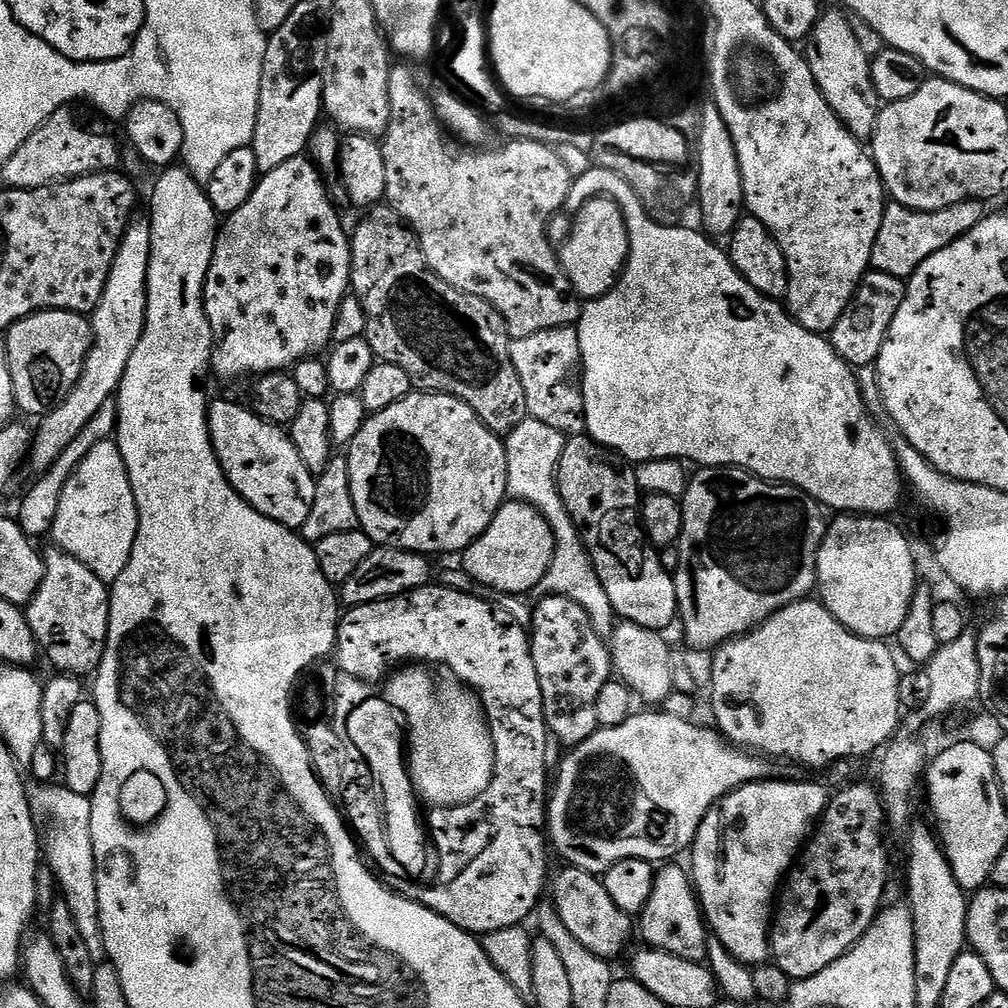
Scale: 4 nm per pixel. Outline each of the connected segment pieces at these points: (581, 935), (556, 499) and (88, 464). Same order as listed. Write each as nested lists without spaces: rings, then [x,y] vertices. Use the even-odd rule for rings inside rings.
[[[571,866],[561,867],[561,872],[551,877],[550,901],[561,916],[563,925],[570,934],[582,942],[591,954],[609,962],[624,952],[624,947],[634,936],[634,920],[629,913],[618,910],[618,906],[606,894],[603,879],[595,872],[587,872]],[[552,892],[552,895],[551,895]]]
[[[531,418],[523,420],[514,431],[508,433],[504,440],[508,496],[513,501],[537,508],[546,518],[554,534],[554,554],[540,583],[539,595],[565,596],[578,602],[578,606],[582,606],[582,610],[590,614],[590,622],[596,633],[607,637],[614,627],[617,614],[610,606],[610,598],[606,598],[606,590],[594,570],[581,529],[577,528],[576,523],[570,518],[562,502],[562,494],[556,485],[556,471],[562,458],[565,439],[561,432],[546,426],[546,422],[538,422]]]
[[[115,439],[102,440],[82,458],[61,490],[50,536],[56,539],[59,551],[78,558],[82,566],[111,586],[130,562],[139,525],[138,506],[120,448]]]

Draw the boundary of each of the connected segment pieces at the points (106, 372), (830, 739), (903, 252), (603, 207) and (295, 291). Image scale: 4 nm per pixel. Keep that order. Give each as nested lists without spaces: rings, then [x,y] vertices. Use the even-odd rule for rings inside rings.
[[[142,218],[133,219],[132,223],[128,225],[128,228],[124,232],[124,236],[120,239],[120,245],[118,246],[118,254],[114,258],[114,266],[110,266],[110,278],[106,278],[106,290],[102,290],[102,298],[98,302],[98,306],[94,311],[90,313],[90,323],[92,325],[92,344],[88,348],[88,357],[84,363],[84,373],[80,375],[80,380],[77,382],[75,388],[73,388],[72,393],[66,397],[65,400],[60,401],[60,404],[52,409],[51,412],[47,413],[39,421],[40,429],[37,427],[35,429],[34,435],[32,437],[32,447],[30,449],[30,464],[33,464],[37,468],[37,473],[43,473],[54,463],[55,459],[62,454],[62,450],[65,450],[66,446],[78,437],[78,432],[82,430],[90,418],[94,417],[94,414],[97,413],[98,409],[101,408],[101,405],[105,404],[106,398],[117,395],[120,390],[120,383],[122,378],[126,374],[126,366],[130,362],[130,356],[134,354],[134,350],[138,346],[138,342],[142,338],[142,330],[144,329],[144,323],[146,322],[146,302],[148,301],[148,271],[150,270],[150,226],[148,225],[148,220]]]
[[[805,598],[796,604],[787,604],[782,610],[775,612],[770,619],[764,620],[751,632],[744,633],[734,640],[728,640],[715,649],[712,666],[712,682],[710,685],[710,703],[713,708],[715,727],[725,740],[738,748],[763,754],[768,758],[781,756],[784,760],[793,760],[796,764],[805,764],[808,768],[824,768],[835,760],[848,760],[851,756],[868,756],[875,748],[883,749],[896,735],[896,729],[902,723],[900,712],[900,672],[896,669],[896,660],[892,657],[889,645],[882,640],[867,640],[856,636],[839,624],[823,603],[812,598]]]
[[[963,200],[954,206],[946,206],[933,212],[919,212],[895,202],[889,203],[882,214],[882,226],[878,226],[878,238],[874,238],[871,267],[882,274],[894,274],[894,278],[907,281],[922,262],[938,250],[946,250],[958,238],[962,238],[986,215],[983,200]]]
[[[608,197],[588,200],[573,220],[570,236],[558,254],[560,262],[573,291],[581,299],[596,299],[608,293],[623,275],[629,254],[628,227],[621,208]]]
[[[307,155],[290,158],[290,162],[282,162],[274,170],[263,173],[256,182],[256,189],[251,198],[234,215],[223,221],[222,227],[216,233],[214,258],[210,262],[210,270],[206,274],[204,283],[204,313],[210,322],[212,335],[212,366],[211,371],[216,372],[224,380],[240,380],[243,376],[255,378],[265,376],[267,372],[283,372],[291,369],[300,360],[307,360],[323,353],[333,343],[332,331],[334,322],[338,318],[338,306],[349,295],[352,283],[352,245],[349,233],[344,232],[344,224],[324,189],[325,177],[319,168]]]

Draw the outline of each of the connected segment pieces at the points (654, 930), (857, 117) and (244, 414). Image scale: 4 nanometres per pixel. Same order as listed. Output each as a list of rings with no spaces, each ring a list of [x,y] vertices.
[[[676,862],[669,863],[657,871],[650,902],[646,902],[644,911],[638,916],[638,932],[639,935],[640,932],[644,935],[643,943],[645,945],[659,948],[662,952],[669,952],[697,962],[703,961],[707,957],[706,921],[698,893],[689,873],[685,869],[683,872]]]
[[[821,11],[806,41],[806,59],[810,74],[814,74],[814,82],[818,90],[822,90],[822,98],[826,98],[830,110],[834,110],[836,117],[848,127],[851,136],[868,142],[878,122],[882,102],[874,90],[872,61],[858,46],[853,21],[843,11],[840,12]]]
[[[213,399],[208,405],[210,438],[230,486],[258,514],[278,522],[284,528],[303,529],[306,518],[310,518],[310,506],[314,506],[316,477],[310,470],[306,470],[306,462],[298,458],[298,450],[294,450],[294,442],[281,425],[266,422],[252,413],[247,406],[237,404],[231,404],[228,400]]]

